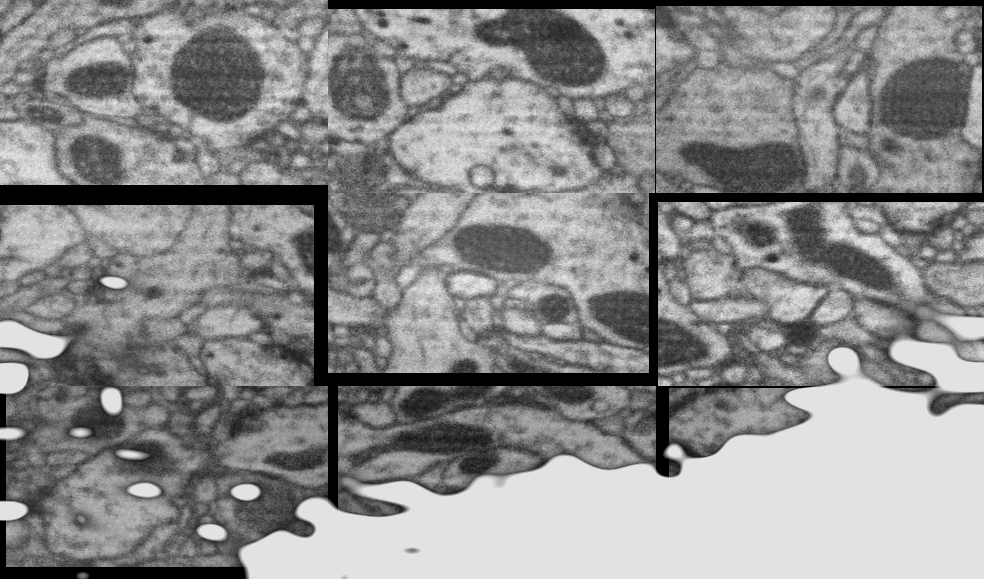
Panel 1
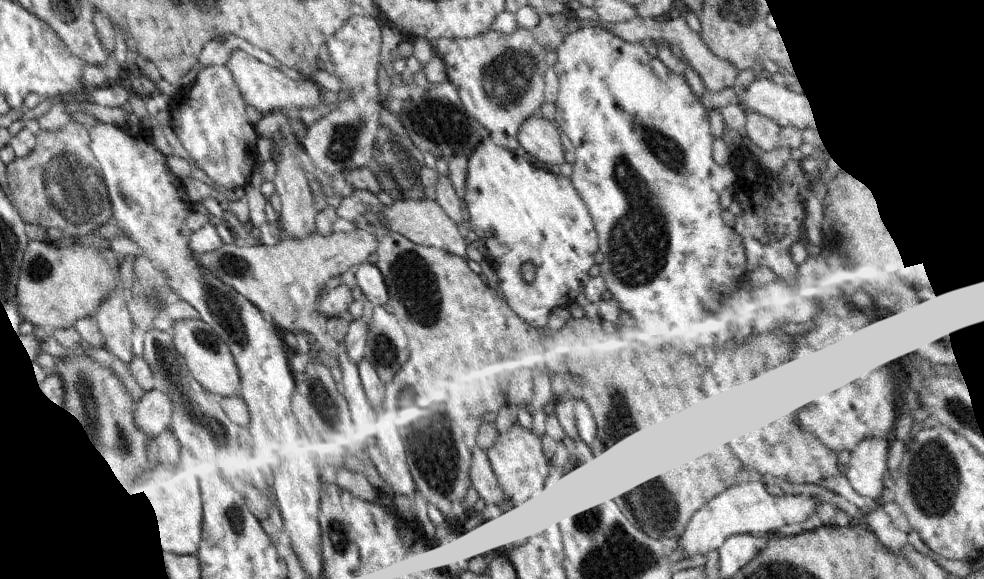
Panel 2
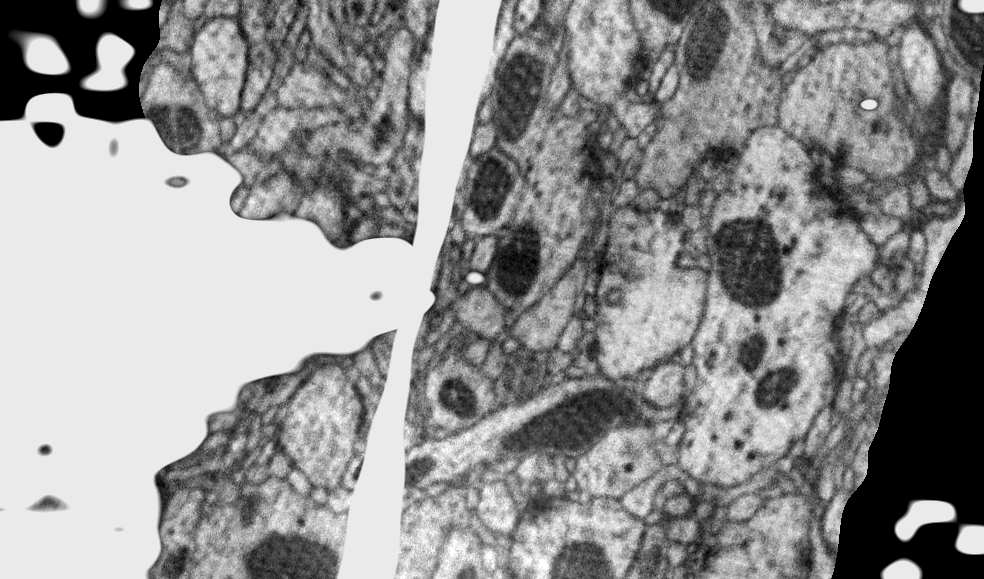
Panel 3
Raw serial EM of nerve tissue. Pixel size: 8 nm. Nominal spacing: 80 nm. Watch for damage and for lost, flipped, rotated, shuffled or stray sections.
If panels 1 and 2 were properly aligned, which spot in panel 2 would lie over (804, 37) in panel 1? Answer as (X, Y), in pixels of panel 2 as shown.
(785, 472)

